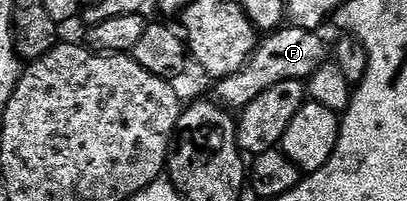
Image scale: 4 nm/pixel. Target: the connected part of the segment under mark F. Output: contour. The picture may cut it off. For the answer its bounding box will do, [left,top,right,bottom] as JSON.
[216,25,331,109]

